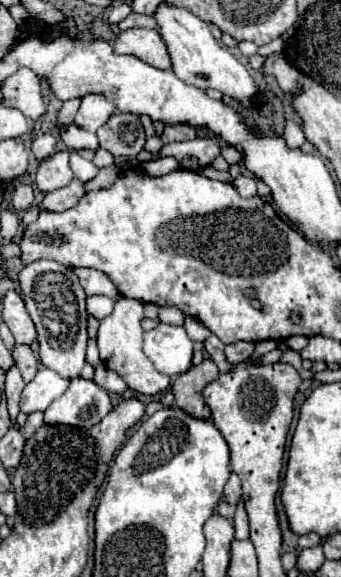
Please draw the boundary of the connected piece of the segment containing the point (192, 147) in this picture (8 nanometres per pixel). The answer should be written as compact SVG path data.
M195 138L195 140L189 140L189 142L165 144L159 154L149 154L149 152L143 150L137 156L137 160L147 162L147 160L161 158L161 156L173 156L173 158L177 158L181 162L185 158L193 158L193 160L199 162L201 168L207 168L207 166L211 166L213 158L219 156L219 150L221 150L221 146L219 146L217 138Z

